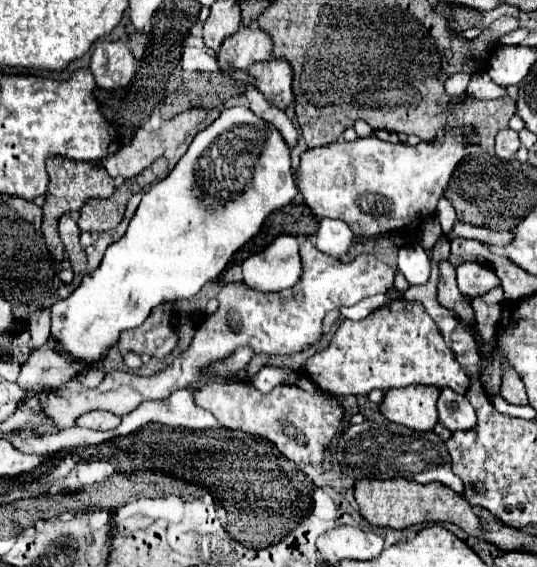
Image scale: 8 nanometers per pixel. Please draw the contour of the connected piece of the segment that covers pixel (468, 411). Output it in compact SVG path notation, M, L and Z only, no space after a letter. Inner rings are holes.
M444 388L440 392L436 408L438 408L438 422L452 432L476 426L476 414L472 404L466 400L466 396L460 396L450 388Z

